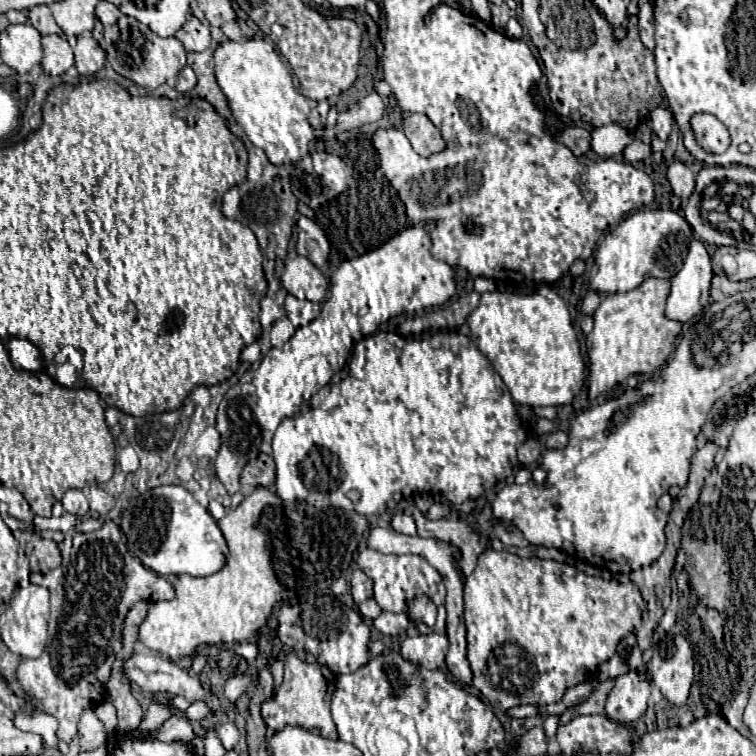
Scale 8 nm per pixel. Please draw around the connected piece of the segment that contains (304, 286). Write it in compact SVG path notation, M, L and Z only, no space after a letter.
M297 256L287 262L285 272L281 276L281 284L295 298L311 302L323 302L329 288L323 272L305 256Z

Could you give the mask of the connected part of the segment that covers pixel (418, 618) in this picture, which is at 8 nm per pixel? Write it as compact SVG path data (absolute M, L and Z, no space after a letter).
M419 596L409 604L409 618L415 622L425 622L429 628L435 626L437 606L427 596Z

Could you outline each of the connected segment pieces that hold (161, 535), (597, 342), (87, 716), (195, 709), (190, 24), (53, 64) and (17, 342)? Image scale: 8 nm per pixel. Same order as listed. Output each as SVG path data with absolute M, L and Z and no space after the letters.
M159 486L133 498L123 512L121 530L127 536L127 548L161 576L211 576L225 566L227 542L215 518L183 486Z
M647 278L627 294L607 294L607 298L603 298L593 314L595 326L585 340L591 362L589 398L597 398L617 382L627 380L631 374L653 374L665 364L683 328L683 322L665 316L669 288L671 282L665 278Z
M83 712L79 722L79 738L81 738L81 750L95 750L105 744L105 724L91 712Z
M193 702L183 714L187 716L187 720L191 720L191 722L197 722L197 720L201 720L201 718L205 718L207 716L207 706L203 704L203 702Z
M189 16L185 26L175 34L177 40L183 42L187 52L203 52L211 44L211 34L209 28L205 28L195 16Z
M43 36L43 70L51 76L61 76L73 66L73 50L67 40L57 36Z
M11 338L7 350L9 350L11 362L13 362L13 366L15 366L17 370L29 370L29 372L41 370L41 366L43 366L41 352L39 352L37 346L33 346L29 340Z

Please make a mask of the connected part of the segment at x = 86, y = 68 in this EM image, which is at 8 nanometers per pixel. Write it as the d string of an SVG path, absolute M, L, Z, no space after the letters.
M81 36L75 46L75 66L79 74L95 74L105 66L105 50L91 36Z

